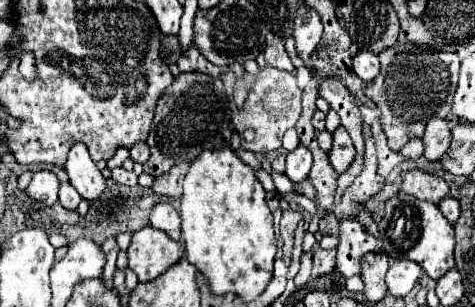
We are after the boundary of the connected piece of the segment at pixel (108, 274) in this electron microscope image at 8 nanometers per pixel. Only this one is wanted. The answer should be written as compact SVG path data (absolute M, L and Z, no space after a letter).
M108 237L104 243L102 243L102 249L104 249L104 255L106 255L106 267L104 267L104 281L108 283L116 271L116 257L118 257L118 243L116 243L116 237Z

